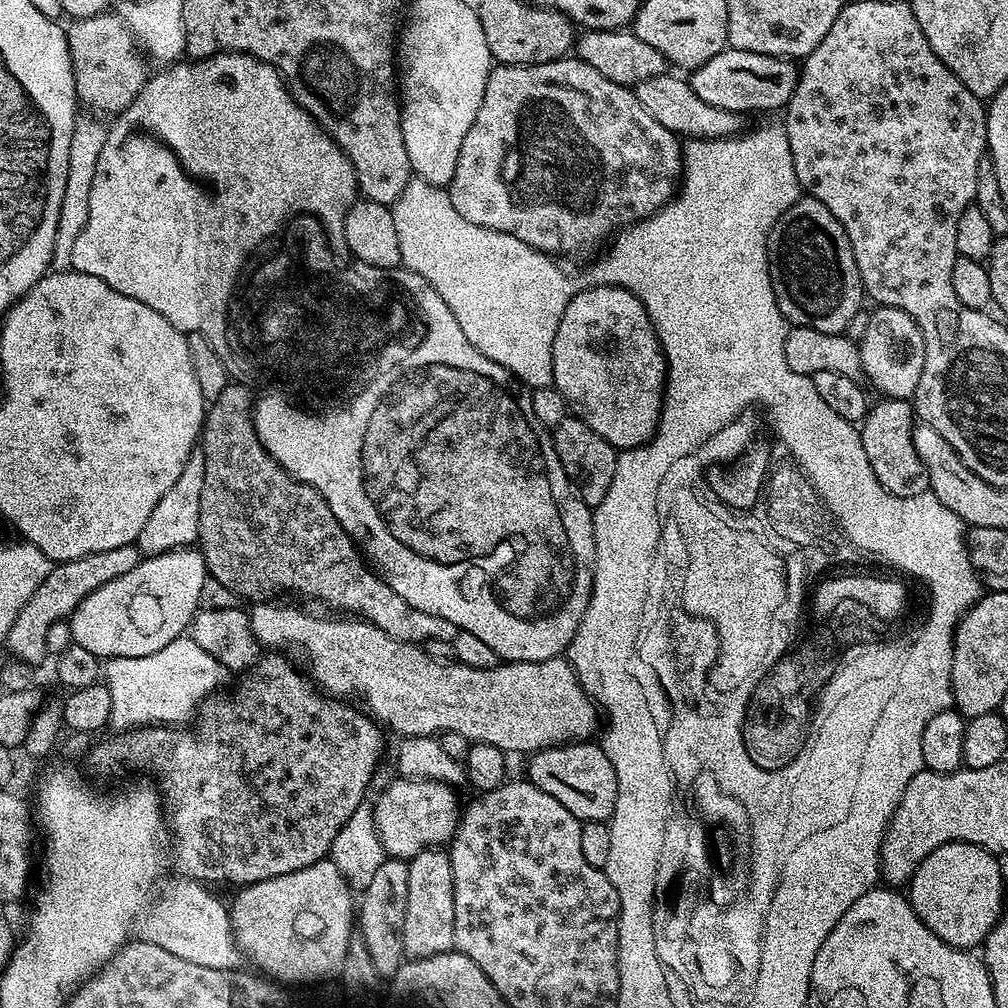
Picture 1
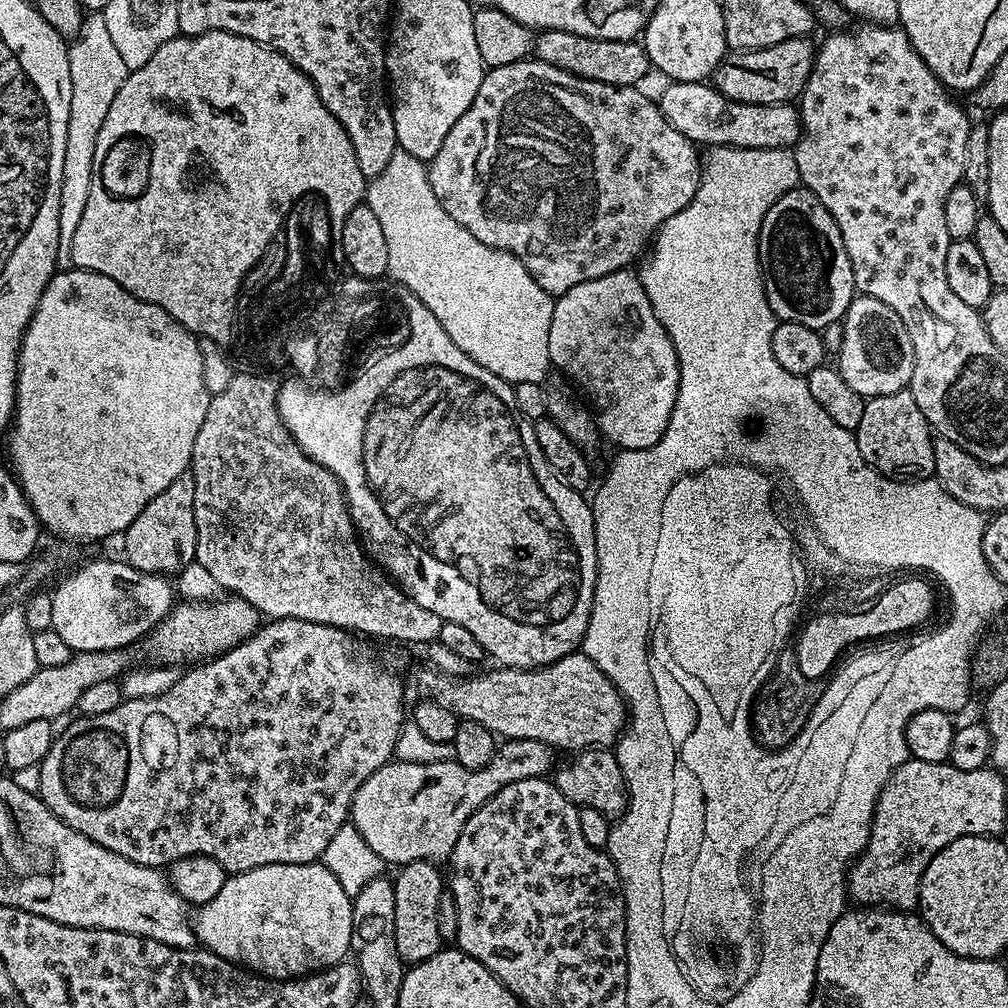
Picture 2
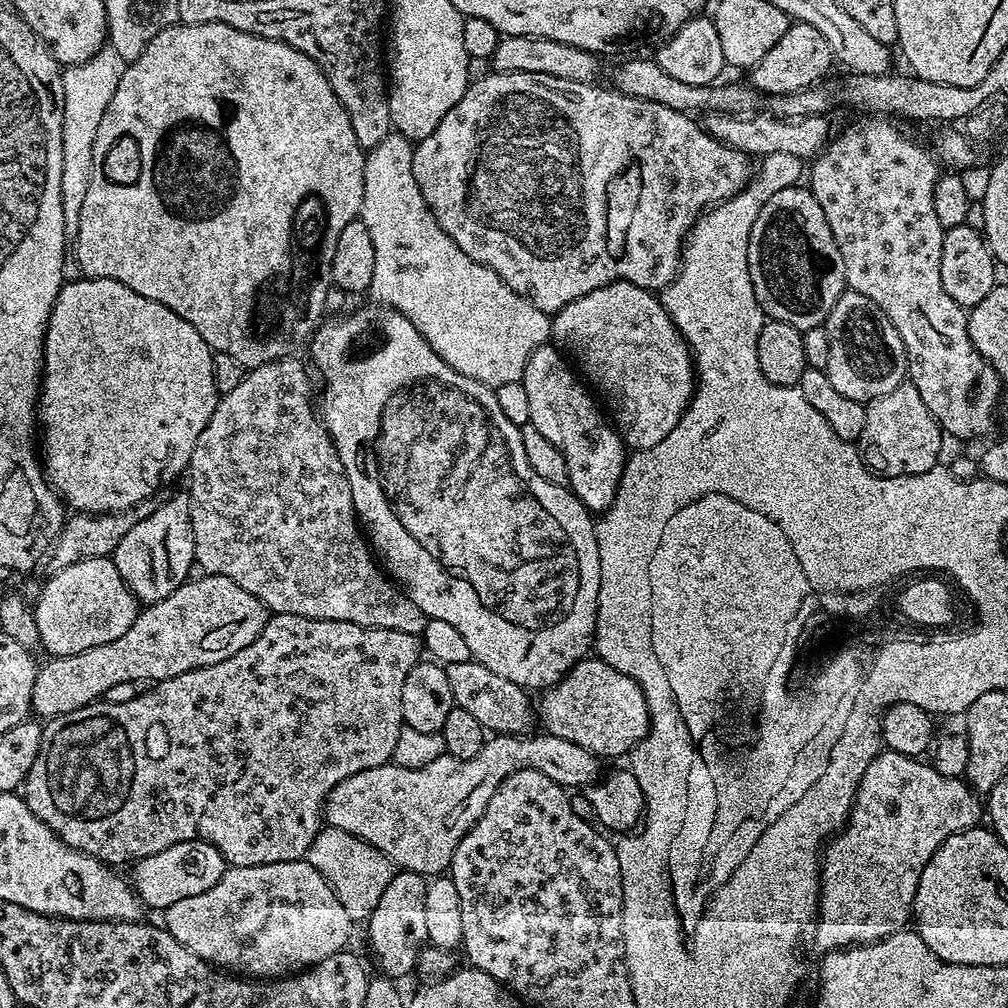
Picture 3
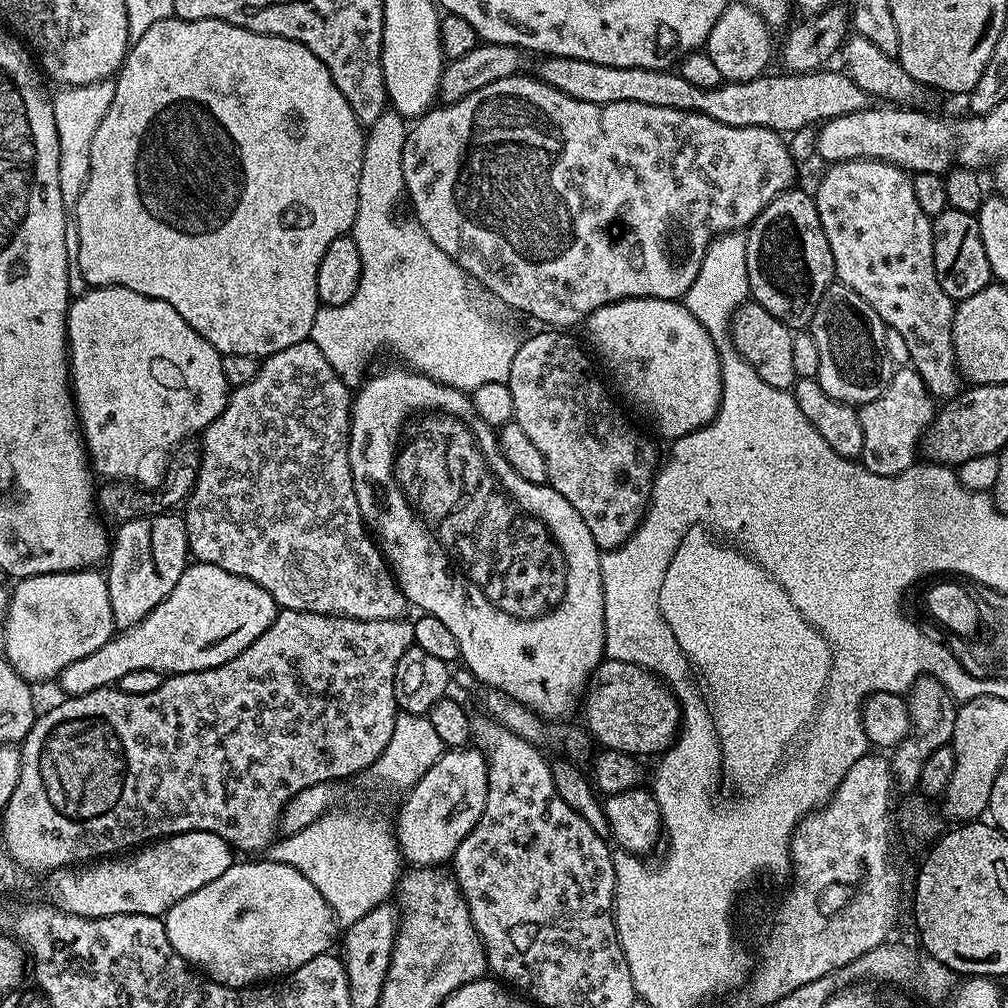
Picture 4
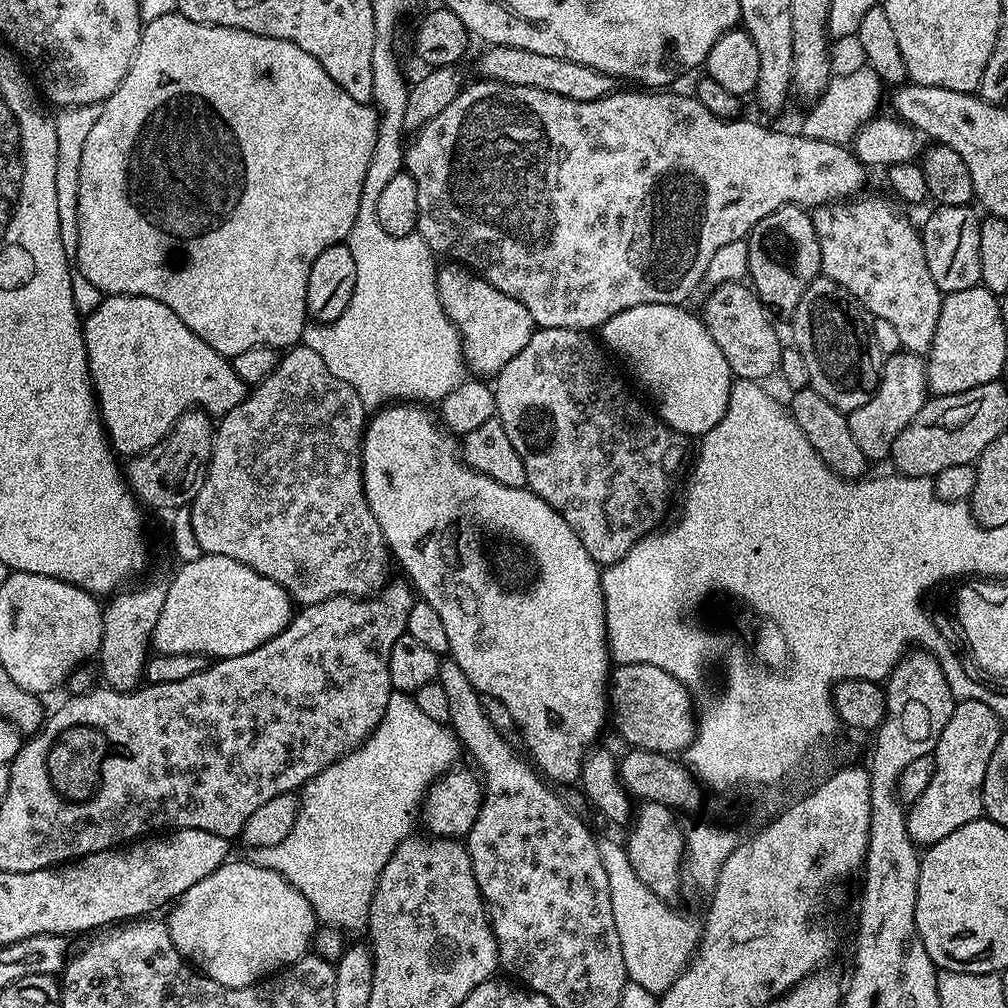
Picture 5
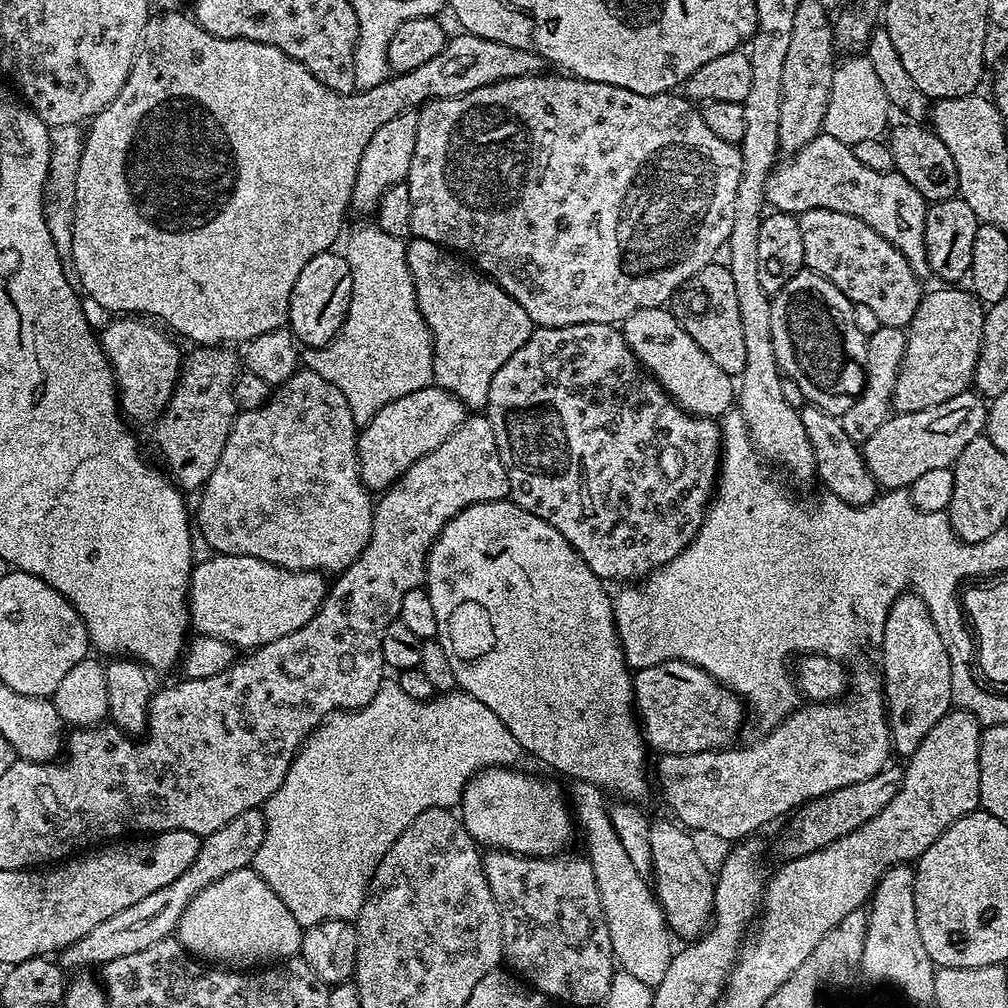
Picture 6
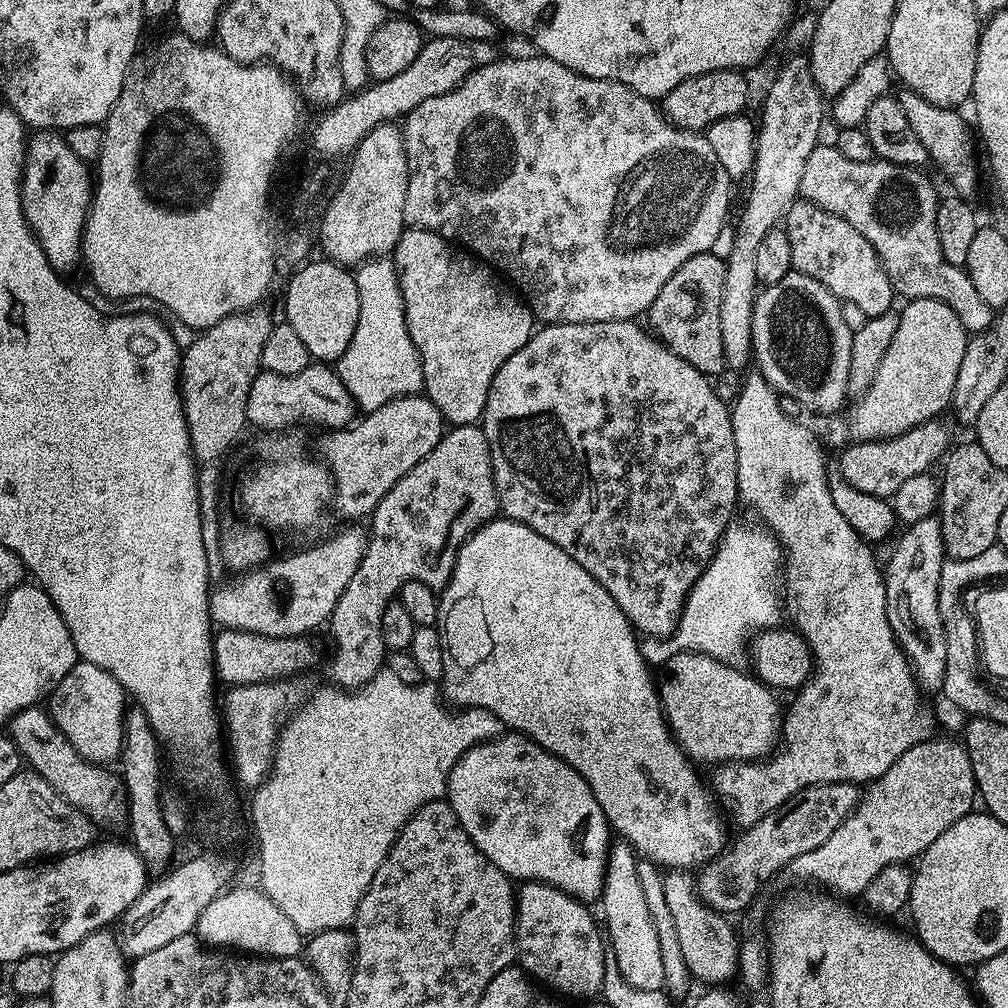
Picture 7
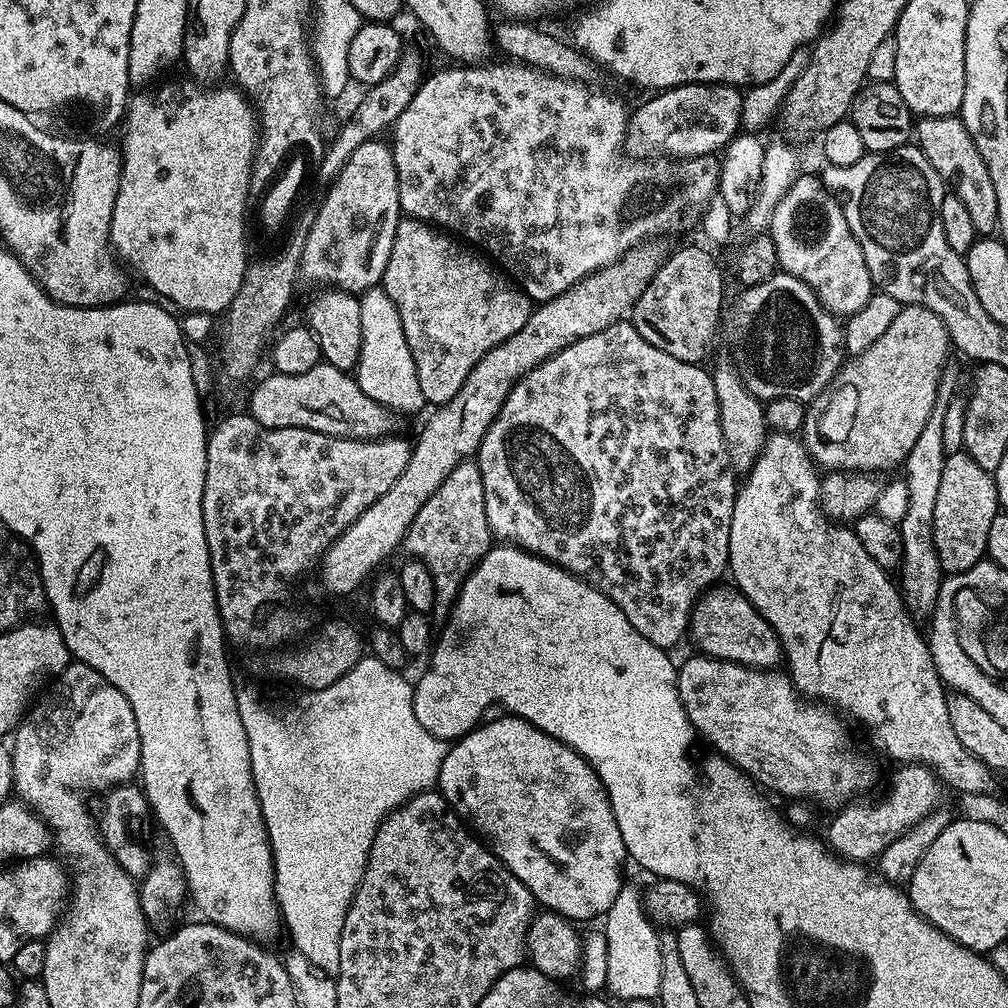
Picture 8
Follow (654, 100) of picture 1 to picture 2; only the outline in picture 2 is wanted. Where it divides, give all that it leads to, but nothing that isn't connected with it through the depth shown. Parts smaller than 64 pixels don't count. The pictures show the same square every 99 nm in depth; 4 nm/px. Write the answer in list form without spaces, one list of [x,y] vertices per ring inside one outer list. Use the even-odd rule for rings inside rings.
[[[668,82],[658,103],[666,122],[697,146],[714,148],[792,148],[800,136],[800,109],[795,103],[751,104],[722,95],[708,82]]]

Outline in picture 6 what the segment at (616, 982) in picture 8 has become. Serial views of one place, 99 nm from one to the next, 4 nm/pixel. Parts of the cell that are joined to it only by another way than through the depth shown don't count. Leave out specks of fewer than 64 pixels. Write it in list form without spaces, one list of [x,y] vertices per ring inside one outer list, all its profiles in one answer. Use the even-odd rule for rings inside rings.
[[[577,778],[572,782],[572,785],[567,785],[566,792],[570,797],[575,827],[579,835],[580,832],[584,835],[584,844],[588,847],[586,859],[592,863],[596,875],[606,926],[610,926],[610,942],[614,946],[616,963],[623,971],[634,974],[634,978],[652,985],[652,968],[670,966],[674,955],[674,933],[668,927],[663,910],[658,907],[649,881],[643,880],[638,870],[634,870],[622,841],[618,839],[610,822],[609,801],[604,789]]]

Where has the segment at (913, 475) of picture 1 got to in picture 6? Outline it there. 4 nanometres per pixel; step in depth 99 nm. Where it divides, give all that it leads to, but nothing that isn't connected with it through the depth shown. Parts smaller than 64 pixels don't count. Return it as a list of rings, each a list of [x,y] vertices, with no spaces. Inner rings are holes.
[[[880,326],[875,329],[877,332],[867,337],[868,345],[866,346],[866,362],[864,363],[864,389],[860,397],[854,402],[854,406],[850,406],[850,410],[846,410],[846,414],[840,416],[842,422],[842,430],[846,430],[846,434],[850,434],[850,438],[855,444],[863,445],[866,438],[870,438],[870,434],[874,434],[874,430],[878,430],[878,426],[882,426],[882,422],[886,422],[890,413],[893,411],[892,395],[894,394],[894,386],[896,379],[900,373],[900,364],[904,361],[906,354],[906,342],[908,341],[905,329],[895,328],[894,326]]]

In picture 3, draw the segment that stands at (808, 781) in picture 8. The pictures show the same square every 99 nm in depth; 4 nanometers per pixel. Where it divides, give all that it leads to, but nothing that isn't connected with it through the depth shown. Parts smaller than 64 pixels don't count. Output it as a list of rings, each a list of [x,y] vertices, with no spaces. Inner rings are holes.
[[[585,658],[578,661],[557,684],[543,689],[541,696],[544,697],[540,702],[538,700],[538,720],[542,728],[544,726],[543,731],[550,736],[566,738],[582,746],[582,750],[590,750],[595,756],[624,756],[648,737],[648,707],[640,684],[634,682],[634,678],[614,670],[614,666],[610,666],[605,660]]]

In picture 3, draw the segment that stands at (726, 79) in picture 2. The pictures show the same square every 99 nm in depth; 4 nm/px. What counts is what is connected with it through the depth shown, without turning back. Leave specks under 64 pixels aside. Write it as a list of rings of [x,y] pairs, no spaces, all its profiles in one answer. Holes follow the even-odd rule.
[[[792,22],[786,34],[782,34],[782,38],[778,38],[778,42],[774,42],[774,46],[770,46],[770,50],[766,50],[766,54],[762,54],[759,62],[752,67],[750,84],[761,94],[781,96],[821,83],[831,68],[834,68],[834,61],[830,46],[826,46],[826,38],[822,38],[814,26]]]

